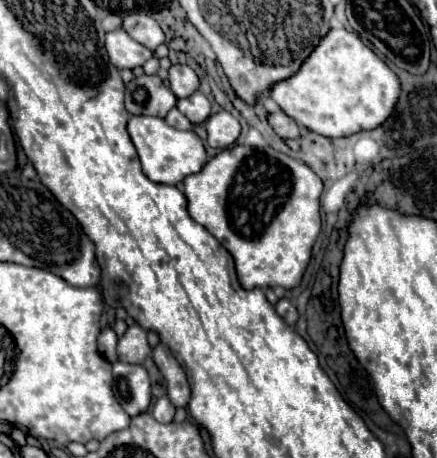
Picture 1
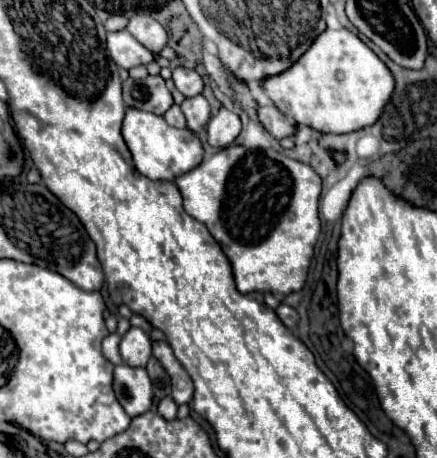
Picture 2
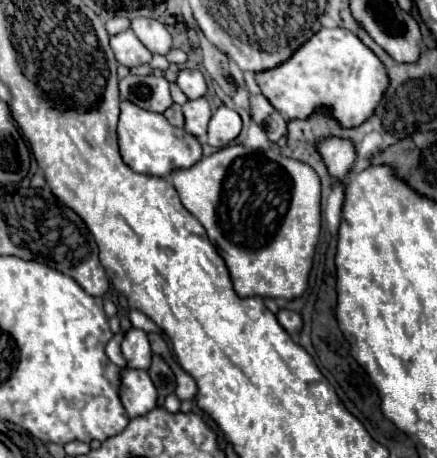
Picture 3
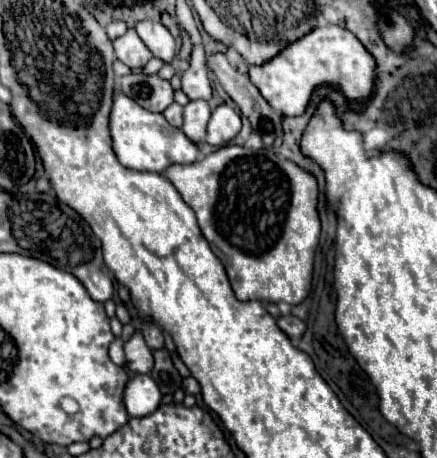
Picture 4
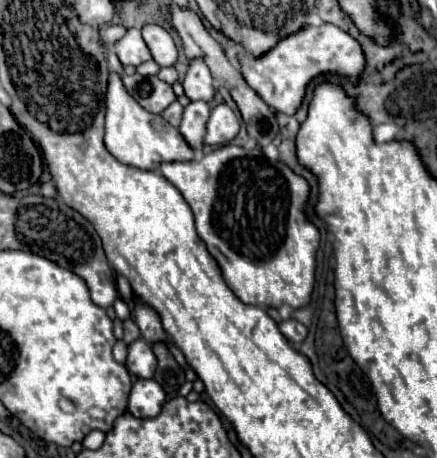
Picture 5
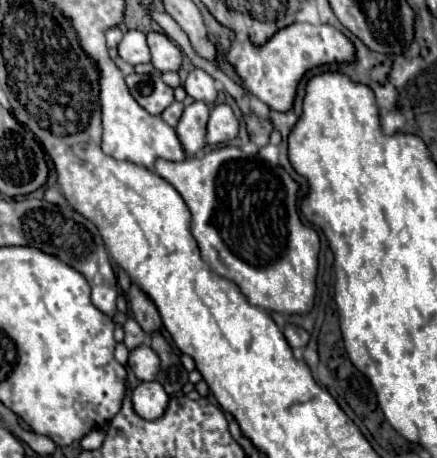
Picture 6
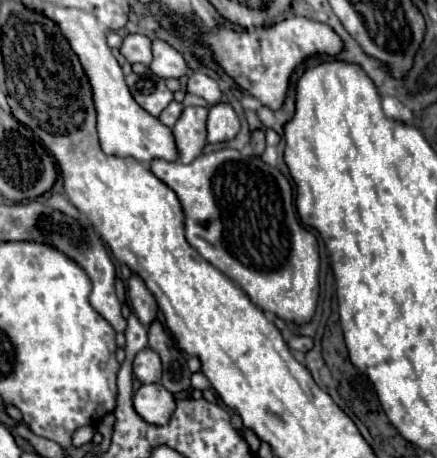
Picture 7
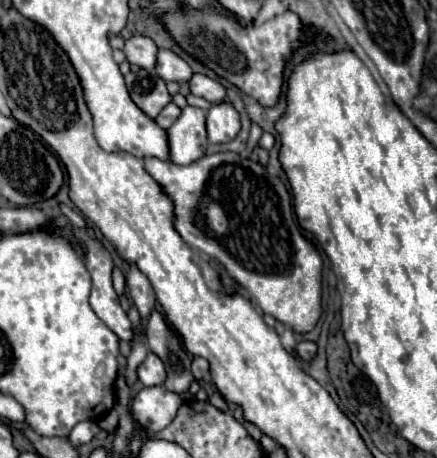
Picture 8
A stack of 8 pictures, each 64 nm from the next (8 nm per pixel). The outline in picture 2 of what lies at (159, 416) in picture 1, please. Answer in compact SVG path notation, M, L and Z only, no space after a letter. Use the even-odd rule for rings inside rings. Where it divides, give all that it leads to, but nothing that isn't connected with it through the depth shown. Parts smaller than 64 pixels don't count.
M166 396L166 398L162 398L162 400L158 402L156 414L162 416L164 420L174 420L174 418L176 418L176 410L178 410L176 402L174 402L170 396Z

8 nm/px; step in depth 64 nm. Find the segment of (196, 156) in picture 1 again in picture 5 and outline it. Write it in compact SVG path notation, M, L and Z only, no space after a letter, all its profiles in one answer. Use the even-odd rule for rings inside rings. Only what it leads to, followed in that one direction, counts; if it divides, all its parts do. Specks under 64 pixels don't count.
M118 74L110 76L108 96L106 96L106 136L104 144L108 152L122 164L140 168L140 170L158 170L162 162L168 160L192 160L194 150L182 138L178 128L170 126L160 114L152 114L144 110L122 86Z

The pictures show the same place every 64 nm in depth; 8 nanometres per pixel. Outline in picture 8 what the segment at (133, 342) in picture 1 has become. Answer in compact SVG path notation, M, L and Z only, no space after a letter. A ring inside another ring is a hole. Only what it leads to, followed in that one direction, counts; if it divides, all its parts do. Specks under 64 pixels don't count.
M152 352L138 366L138 380L144 386L160 386L164 382L164 376L166 376L166 370L164 370L162 360L156 354L152 354Z

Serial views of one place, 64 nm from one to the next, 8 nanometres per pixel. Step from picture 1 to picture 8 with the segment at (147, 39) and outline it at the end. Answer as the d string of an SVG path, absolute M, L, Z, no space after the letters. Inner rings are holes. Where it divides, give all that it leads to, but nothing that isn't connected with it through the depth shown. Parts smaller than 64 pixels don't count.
M158 48L158 60L156 60L156 72L160 78L174 80L174 82L188 82L192 78L190 66L172 50Z

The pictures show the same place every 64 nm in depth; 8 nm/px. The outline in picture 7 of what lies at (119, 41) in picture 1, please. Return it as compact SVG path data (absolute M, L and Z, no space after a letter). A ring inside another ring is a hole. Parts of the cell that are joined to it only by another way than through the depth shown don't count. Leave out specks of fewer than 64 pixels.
M128 34L120 46L120 54L130 62L142 62L142 64L150 64L152 62L152 52L150 52L150 38L142 36L142 34Z

